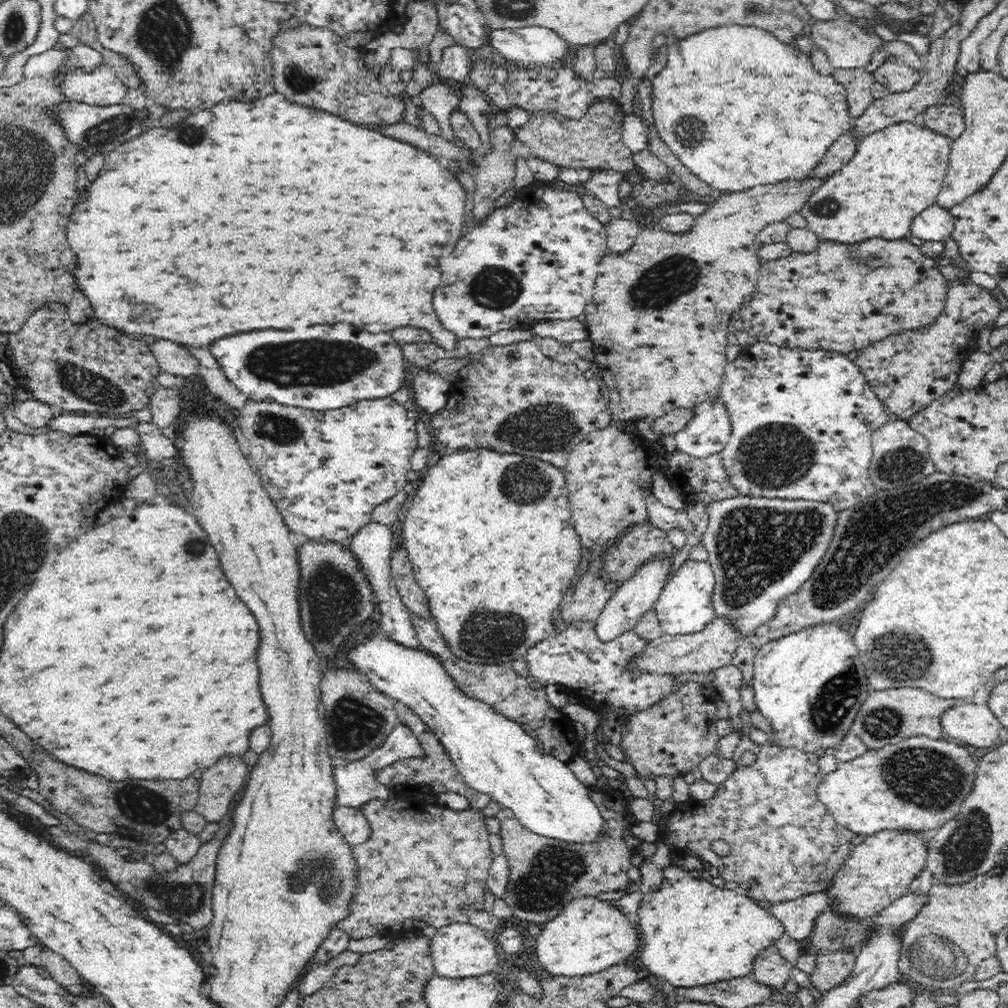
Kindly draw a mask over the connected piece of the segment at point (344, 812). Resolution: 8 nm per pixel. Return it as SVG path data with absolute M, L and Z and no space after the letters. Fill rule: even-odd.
M337 805L334 821L352 846L364 842L371 834L370 821L362 807Z

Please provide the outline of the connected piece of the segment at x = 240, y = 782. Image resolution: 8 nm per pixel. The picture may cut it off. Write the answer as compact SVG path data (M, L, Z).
M224 754L212 768L202 772L199 799L194 810L208 822L226 821L233 803L247 782L250 764L236 754Z

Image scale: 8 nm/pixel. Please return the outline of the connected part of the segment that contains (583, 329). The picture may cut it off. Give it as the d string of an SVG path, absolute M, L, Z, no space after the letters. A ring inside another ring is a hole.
M558 319L557 321L536 322L530 331L540 337L554 337L562 344L572 342L592 342L592 333L586 323L576 319Z

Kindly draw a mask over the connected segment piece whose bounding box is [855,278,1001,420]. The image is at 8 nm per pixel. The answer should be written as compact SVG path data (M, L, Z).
M968 278L950 281L945 314L937 318L932 328L905 331L874 342L858 352L855 361L868 375L878 397L891 412L906 420L958 381L963 362L970 353L978 350L979 330L1001 312L999 301L988 289L972 284Z

